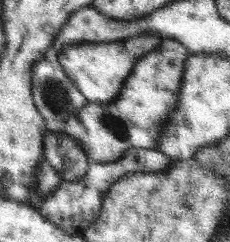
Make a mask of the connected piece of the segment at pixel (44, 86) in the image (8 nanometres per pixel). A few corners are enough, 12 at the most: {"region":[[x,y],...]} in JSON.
{"region":[[58,61],[34,63],[31,93],[47,130],[88,100]]}

